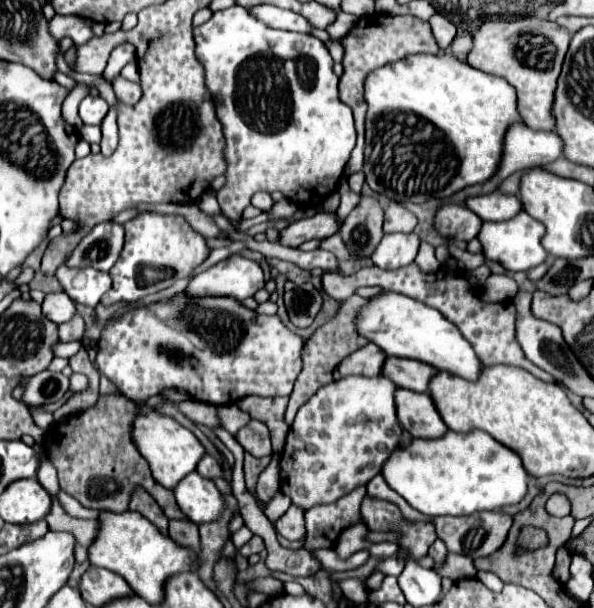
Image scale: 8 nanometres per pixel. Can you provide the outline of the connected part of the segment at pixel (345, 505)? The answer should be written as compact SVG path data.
M359 487L335 503L307 509L305 511L307 535L305 535L303 547L307 551L333 549L343 529L355 523L363 523L363 517L359 513L359 503L363 495L365 491L363 487Z

